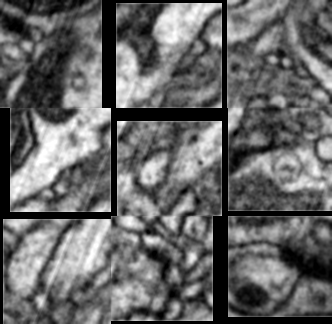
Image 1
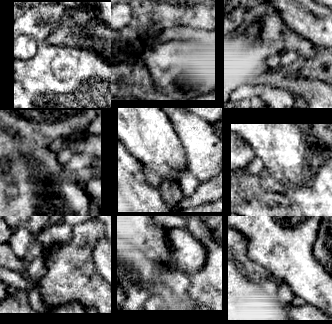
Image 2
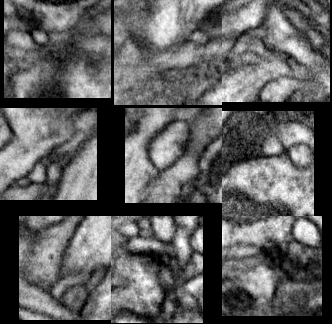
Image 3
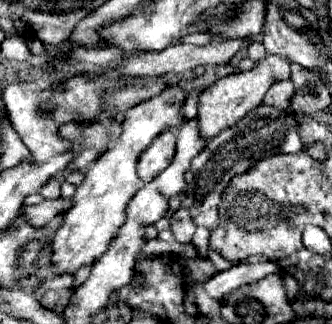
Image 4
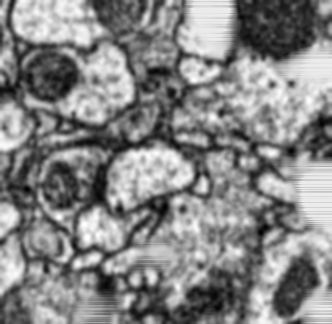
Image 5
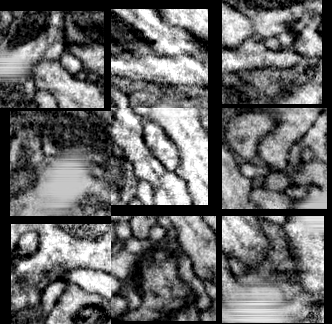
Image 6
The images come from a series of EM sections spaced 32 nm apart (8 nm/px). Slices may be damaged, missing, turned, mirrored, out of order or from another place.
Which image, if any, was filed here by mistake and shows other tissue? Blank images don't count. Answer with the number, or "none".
5

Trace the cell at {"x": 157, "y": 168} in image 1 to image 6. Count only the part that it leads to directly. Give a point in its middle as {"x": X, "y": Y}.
{"x": 162, "y": 148}

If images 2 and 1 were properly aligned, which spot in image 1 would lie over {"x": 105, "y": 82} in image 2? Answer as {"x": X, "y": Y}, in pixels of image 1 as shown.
{"x": 246, "y": 182}

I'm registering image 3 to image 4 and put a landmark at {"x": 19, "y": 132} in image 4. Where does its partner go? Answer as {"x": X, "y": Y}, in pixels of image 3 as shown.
{"x": 5, "y": 116}

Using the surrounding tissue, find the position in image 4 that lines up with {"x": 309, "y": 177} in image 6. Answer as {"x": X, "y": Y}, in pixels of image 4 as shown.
{"x": 17, "y": 184}

